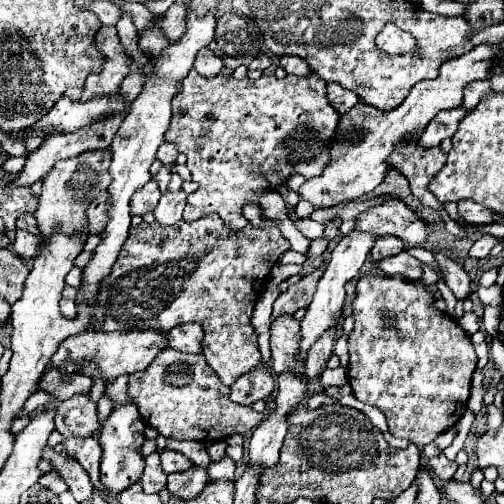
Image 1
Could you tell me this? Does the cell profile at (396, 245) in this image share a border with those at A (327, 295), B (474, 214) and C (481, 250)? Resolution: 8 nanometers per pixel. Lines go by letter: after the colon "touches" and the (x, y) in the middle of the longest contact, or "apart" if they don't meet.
A: touches (373, 247)
B: apart
C: apart

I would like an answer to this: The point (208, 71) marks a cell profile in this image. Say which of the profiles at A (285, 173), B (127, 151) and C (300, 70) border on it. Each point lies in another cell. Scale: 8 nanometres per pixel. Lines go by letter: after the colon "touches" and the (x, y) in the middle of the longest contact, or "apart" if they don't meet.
A: touches (204, 76)
B: touches (196, 54)
C: apart

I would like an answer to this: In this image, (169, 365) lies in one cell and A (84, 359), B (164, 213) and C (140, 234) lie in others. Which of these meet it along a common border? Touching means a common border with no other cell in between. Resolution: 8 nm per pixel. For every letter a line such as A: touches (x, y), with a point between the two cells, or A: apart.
A: touches (149, 363)
B: apart
C: touches (214, 370)

